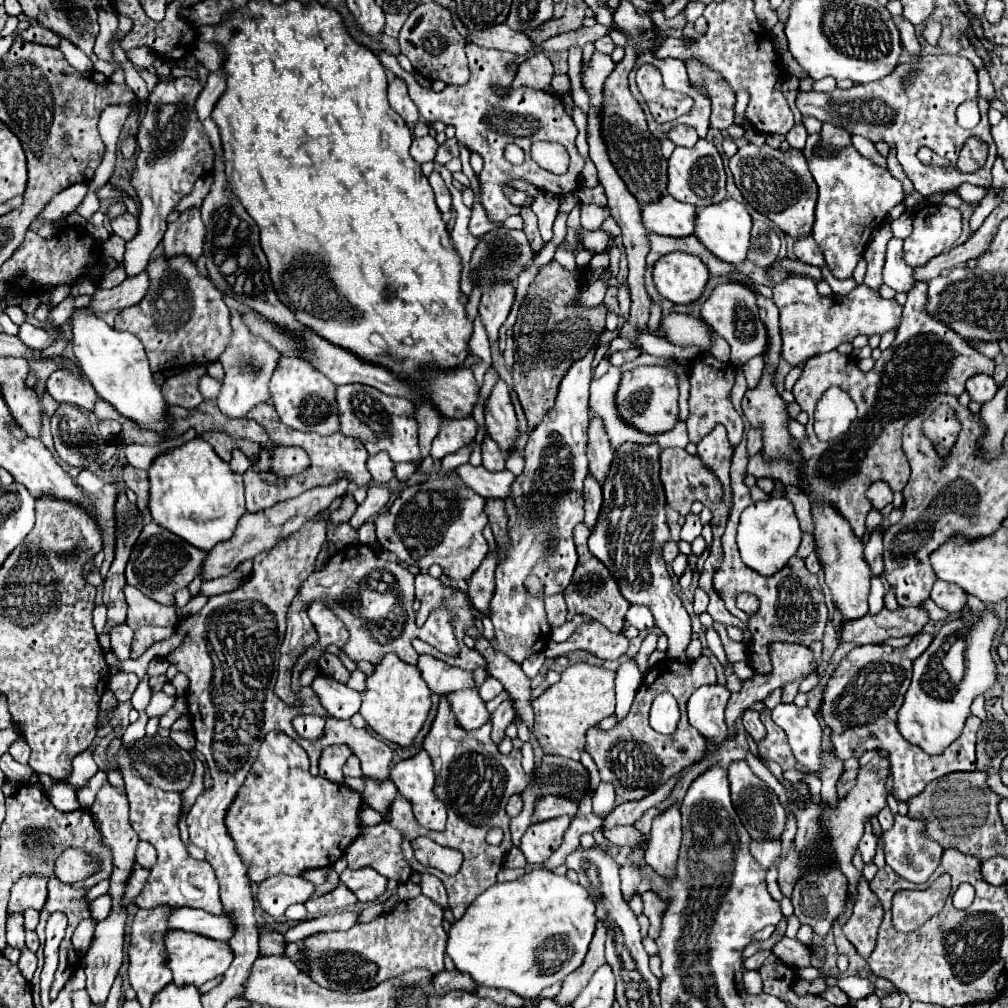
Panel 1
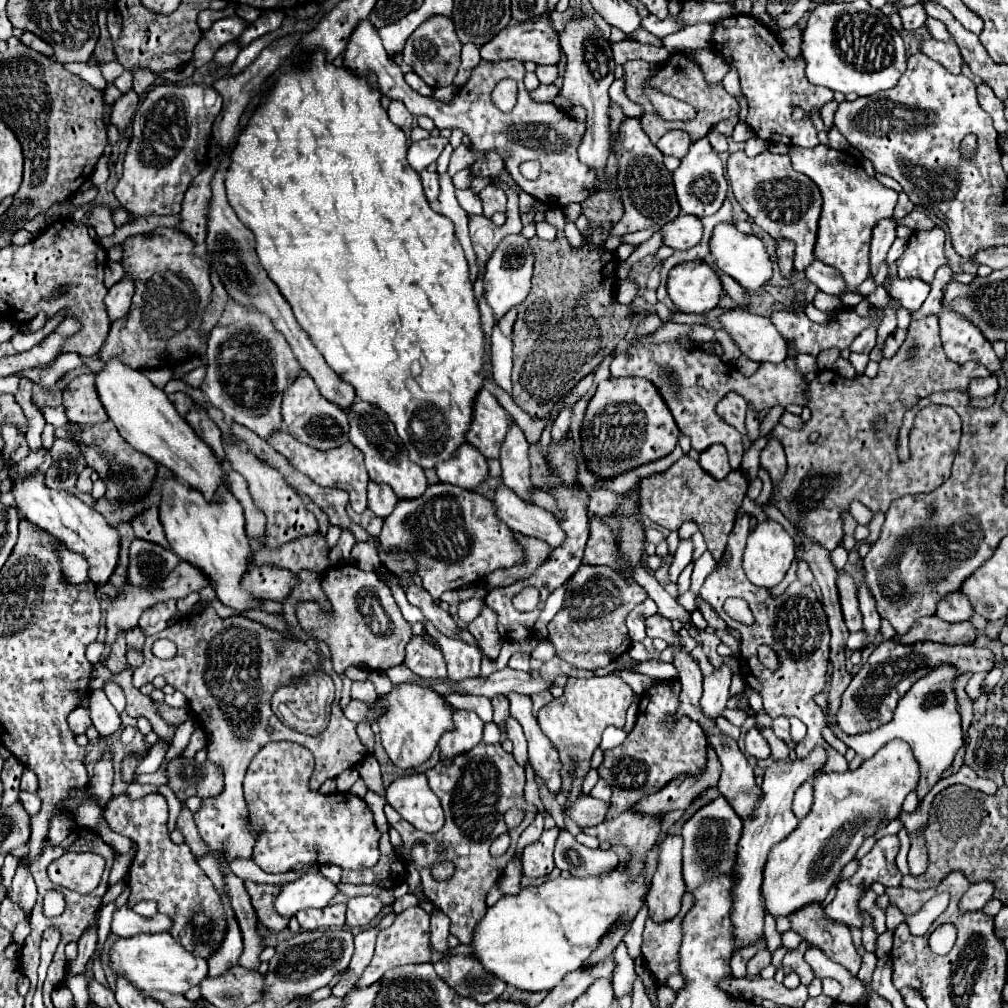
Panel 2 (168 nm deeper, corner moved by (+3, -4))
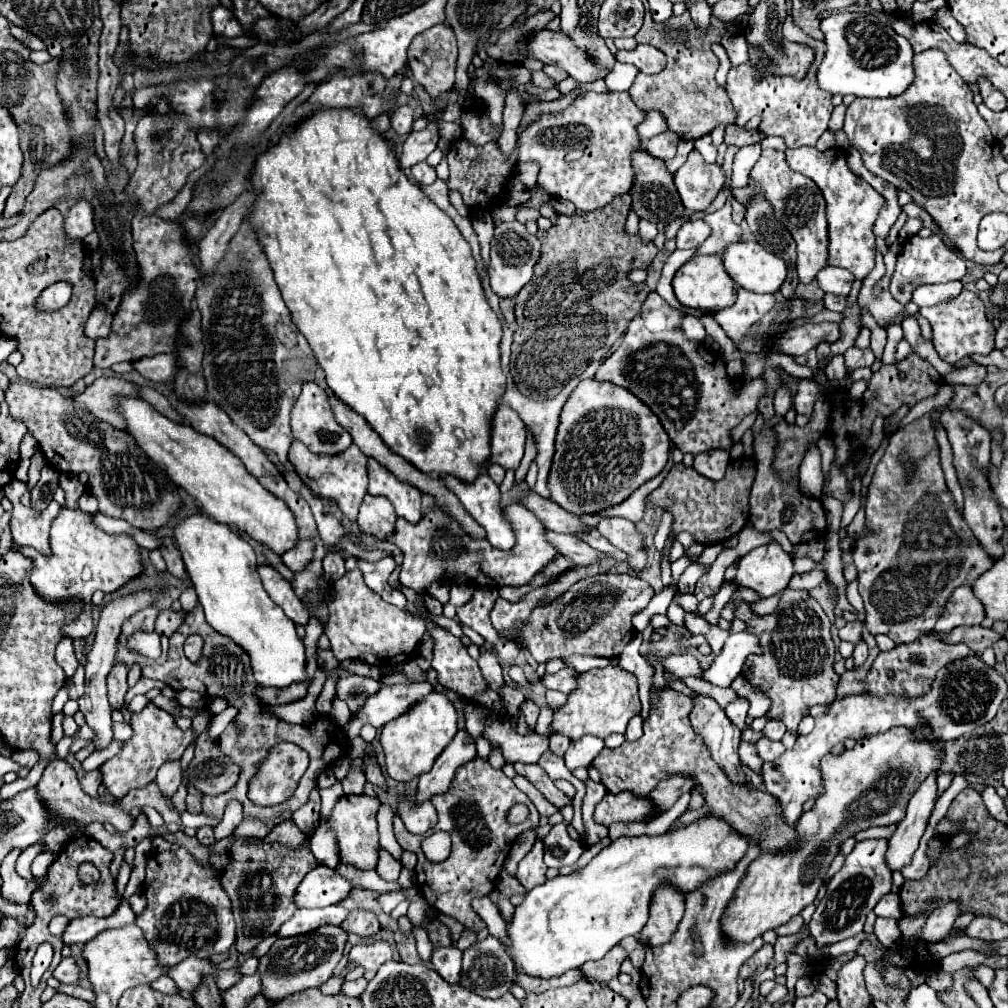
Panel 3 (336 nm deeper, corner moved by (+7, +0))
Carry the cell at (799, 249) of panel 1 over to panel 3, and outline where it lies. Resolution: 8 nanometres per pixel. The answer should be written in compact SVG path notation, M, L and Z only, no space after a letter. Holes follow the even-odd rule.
M823 267L817 273L817 283L825 293L833 293L833 295L849 295L851 291L851 283L855 281L855 277L841 267Z

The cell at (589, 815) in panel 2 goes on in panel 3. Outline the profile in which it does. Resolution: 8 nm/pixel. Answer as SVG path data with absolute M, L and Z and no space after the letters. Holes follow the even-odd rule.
M629 791L623 793L607 793L595 807L593 819L601 825L611 825L617 821L645 821L653 813L653 807L647 797L635 799Z

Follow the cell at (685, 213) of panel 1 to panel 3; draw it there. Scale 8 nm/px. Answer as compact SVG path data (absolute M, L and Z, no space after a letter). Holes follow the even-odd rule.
M687 221L677 231L677 249L693 249L699 247L707 237L711 229L705 221Z

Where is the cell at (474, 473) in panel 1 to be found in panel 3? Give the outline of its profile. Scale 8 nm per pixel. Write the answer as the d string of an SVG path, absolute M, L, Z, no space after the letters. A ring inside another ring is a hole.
M545 529L545 539L567 559L571 559L577 565L591 565L595 559L601 557L597 549L591 549L585 541L571 533L555 533L551 529Z

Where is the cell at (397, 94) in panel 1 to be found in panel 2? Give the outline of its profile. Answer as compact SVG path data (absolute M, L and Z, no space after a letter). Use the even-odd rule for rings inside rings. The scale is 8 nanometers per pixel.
M391 101L389 105L389 119L397 125L397 127L411 127L413 125L413 115L407 111L407 107L403 107L403 103L399 101Z

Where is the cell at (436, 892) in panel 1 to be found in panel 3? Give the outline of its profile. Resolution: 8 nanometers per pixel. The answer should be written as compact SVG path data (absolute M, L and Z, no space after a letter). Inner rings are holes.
M433 947L431 953L431 967L449 983L459 983L459 963L461 959L461 951L459 949L451 949L451 947Z

